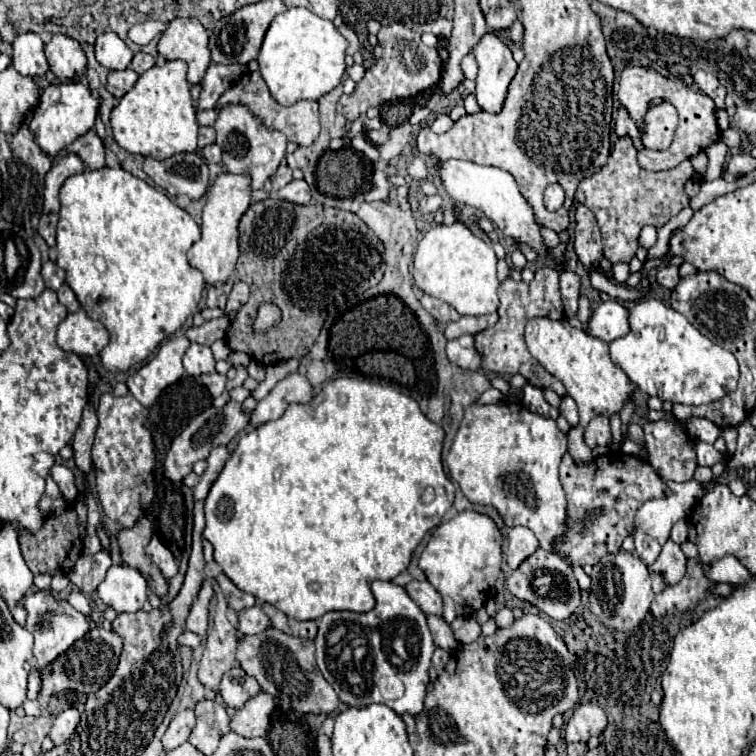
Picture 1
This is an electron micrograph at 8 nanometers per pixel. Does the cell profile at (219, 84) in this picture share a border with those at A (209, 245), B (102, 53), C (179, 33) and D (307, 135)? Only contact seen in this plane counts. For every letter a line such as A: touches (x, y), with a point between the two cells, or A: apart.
A: apart
B: apart
C: touches (205, 72)
D: touches (228, 89)

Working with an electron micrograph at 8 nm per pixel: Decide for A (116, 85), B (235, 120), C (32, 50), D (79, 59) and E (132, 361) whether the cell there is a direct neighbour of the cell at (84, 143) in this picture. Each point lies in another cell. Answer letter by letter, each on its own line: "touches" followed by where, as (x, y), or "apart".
A: apart
B: apart
C: apart
D: apart
E: touches (95, 169)

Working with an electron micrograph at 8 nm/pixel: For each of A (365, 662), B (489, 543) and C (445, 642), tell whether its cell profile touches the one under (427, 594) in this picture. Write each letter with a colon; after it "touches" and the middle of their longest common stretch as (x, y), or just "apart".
A: touches (414, 601)
B: touches (439, 593)
C: touches (434, 614)

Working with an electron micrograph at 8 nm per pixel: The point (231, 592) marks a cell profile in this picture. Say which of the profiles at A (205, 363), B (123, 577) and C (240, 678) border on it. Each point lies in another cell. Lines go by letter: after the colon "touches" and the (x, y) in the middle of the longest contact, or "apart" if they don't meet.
A: apart
B: apart
C: apart

